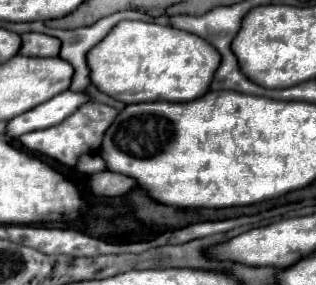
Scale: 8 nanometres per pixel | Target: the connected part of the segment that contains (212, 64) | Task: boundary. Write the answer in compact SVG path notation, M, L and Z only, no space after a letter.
M126 20L88 52L88 66L92 70L92 84L124 104L154 100L182 102L196 100L202 92L210 92L210 80L218 70L218 52L190 32Z

